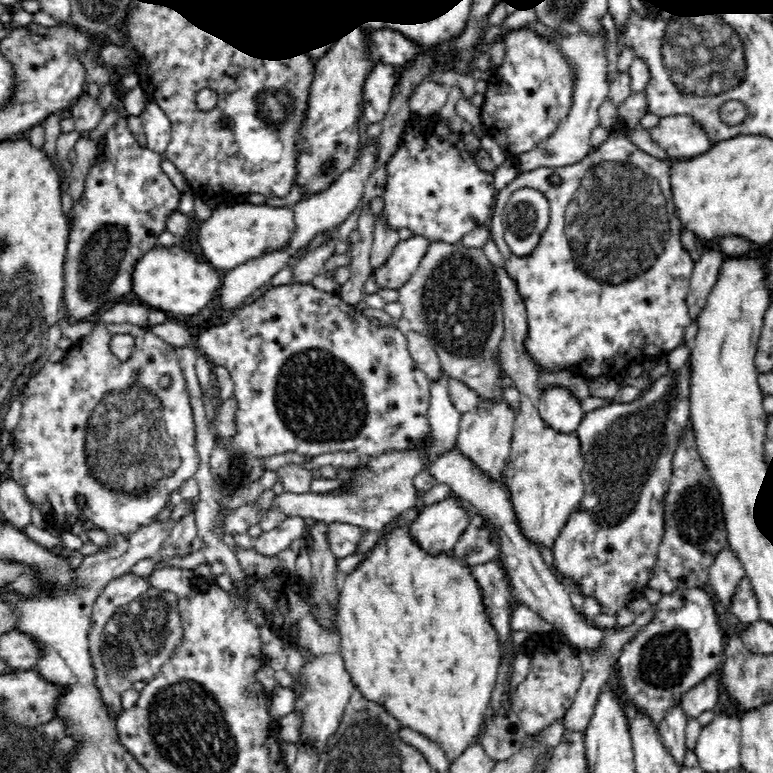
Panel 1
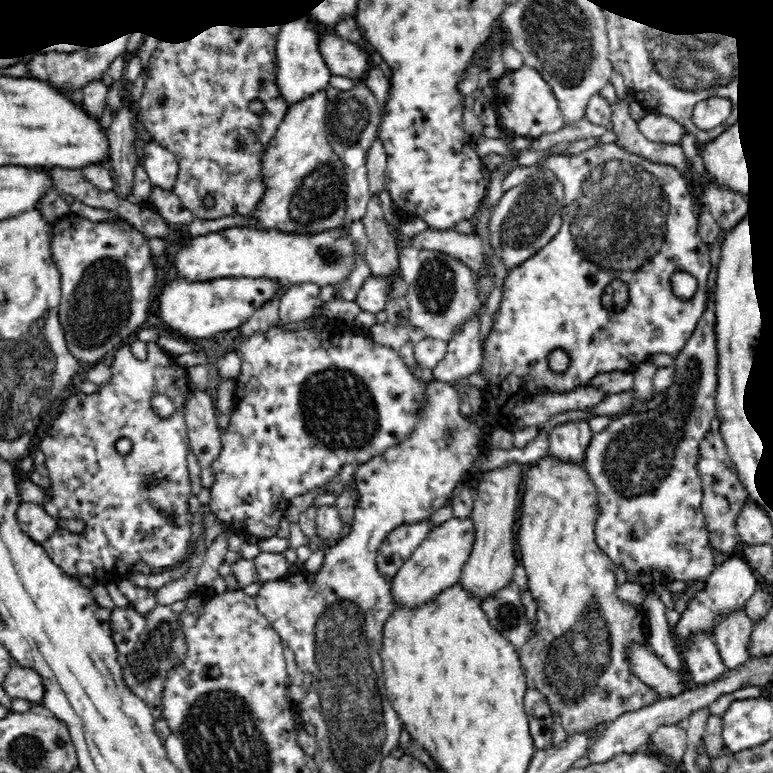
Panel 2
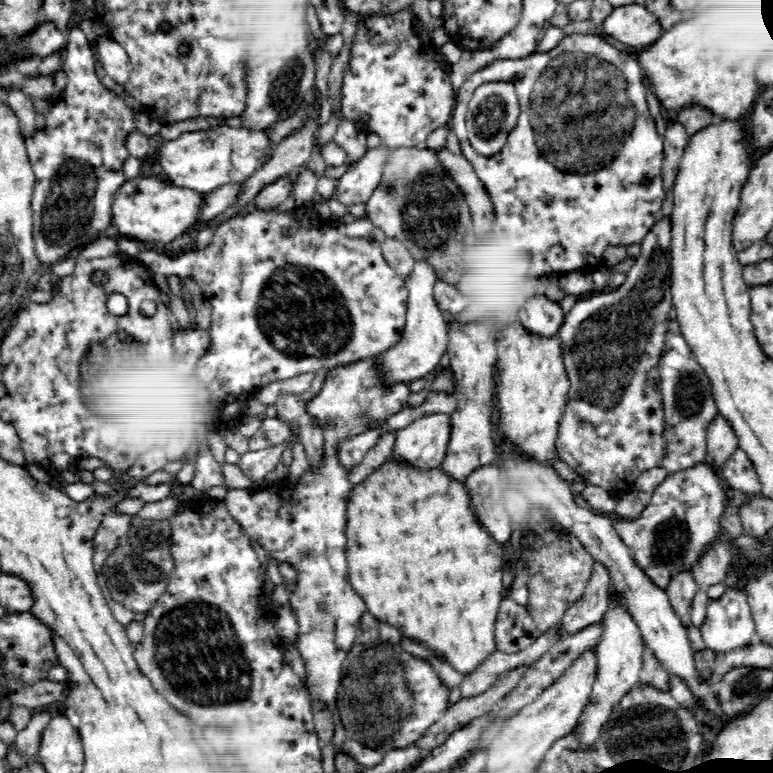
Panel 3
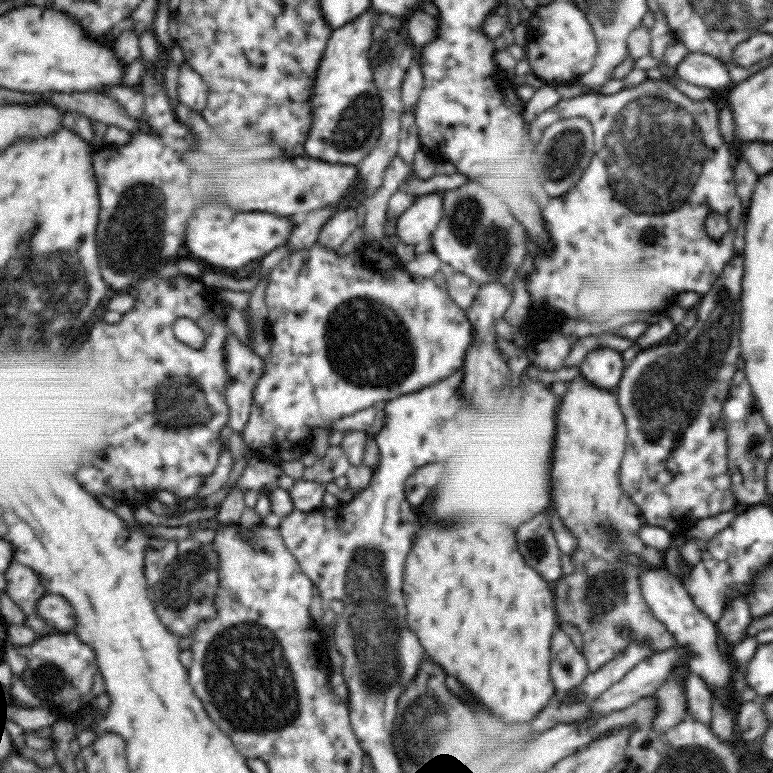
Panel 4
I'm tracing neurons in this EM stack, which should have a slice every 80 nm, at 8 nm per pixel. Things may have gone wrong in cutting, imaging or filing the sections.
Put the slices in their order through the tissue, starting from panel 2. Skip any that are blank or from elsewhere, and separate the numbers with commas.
2, 4, 3, 1

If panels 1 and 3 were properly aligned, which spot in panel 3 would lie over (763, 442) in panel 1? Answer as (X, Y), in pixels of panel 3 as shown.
(747, 317)

